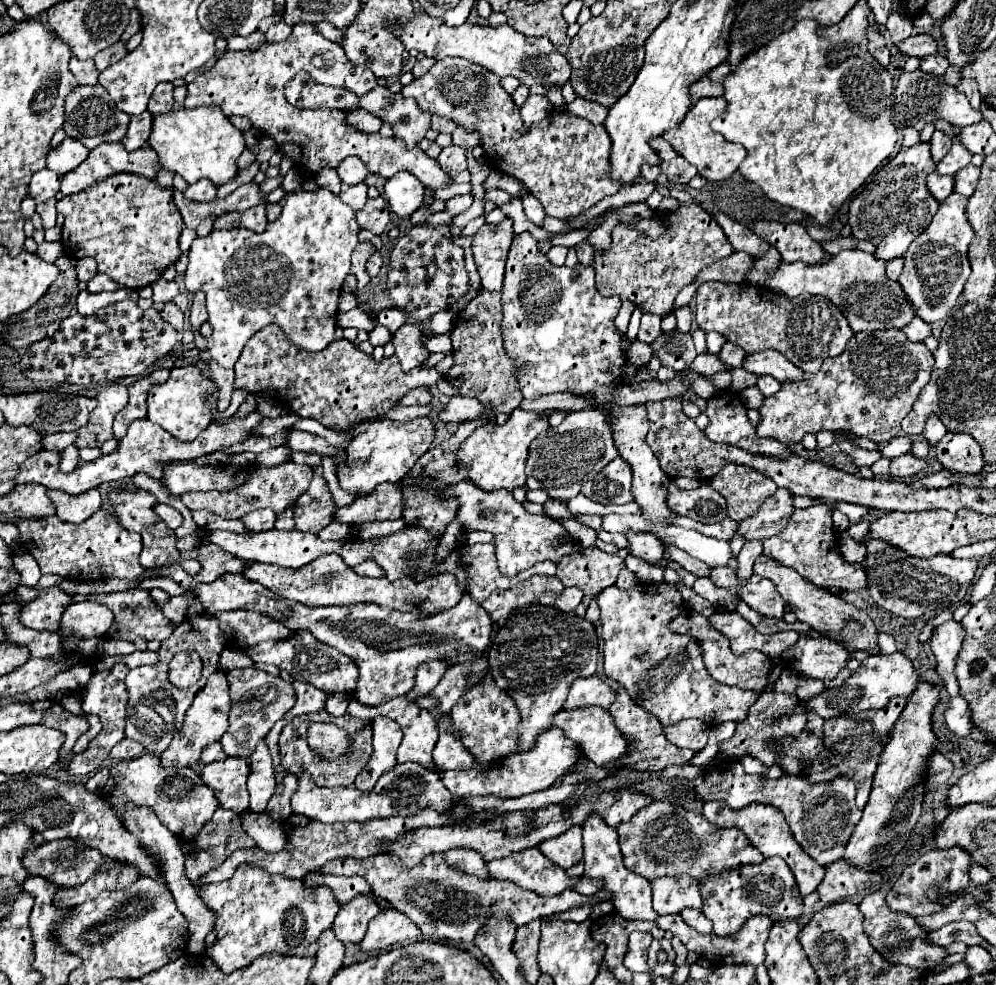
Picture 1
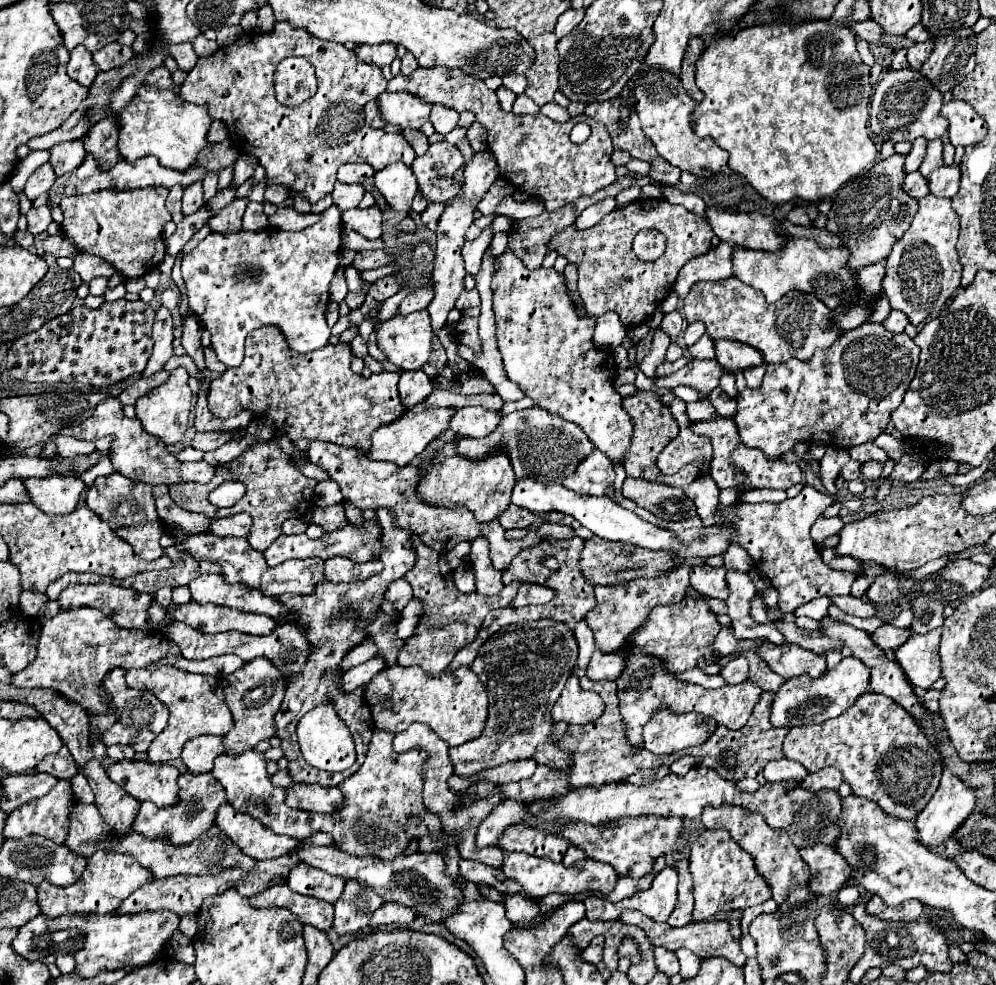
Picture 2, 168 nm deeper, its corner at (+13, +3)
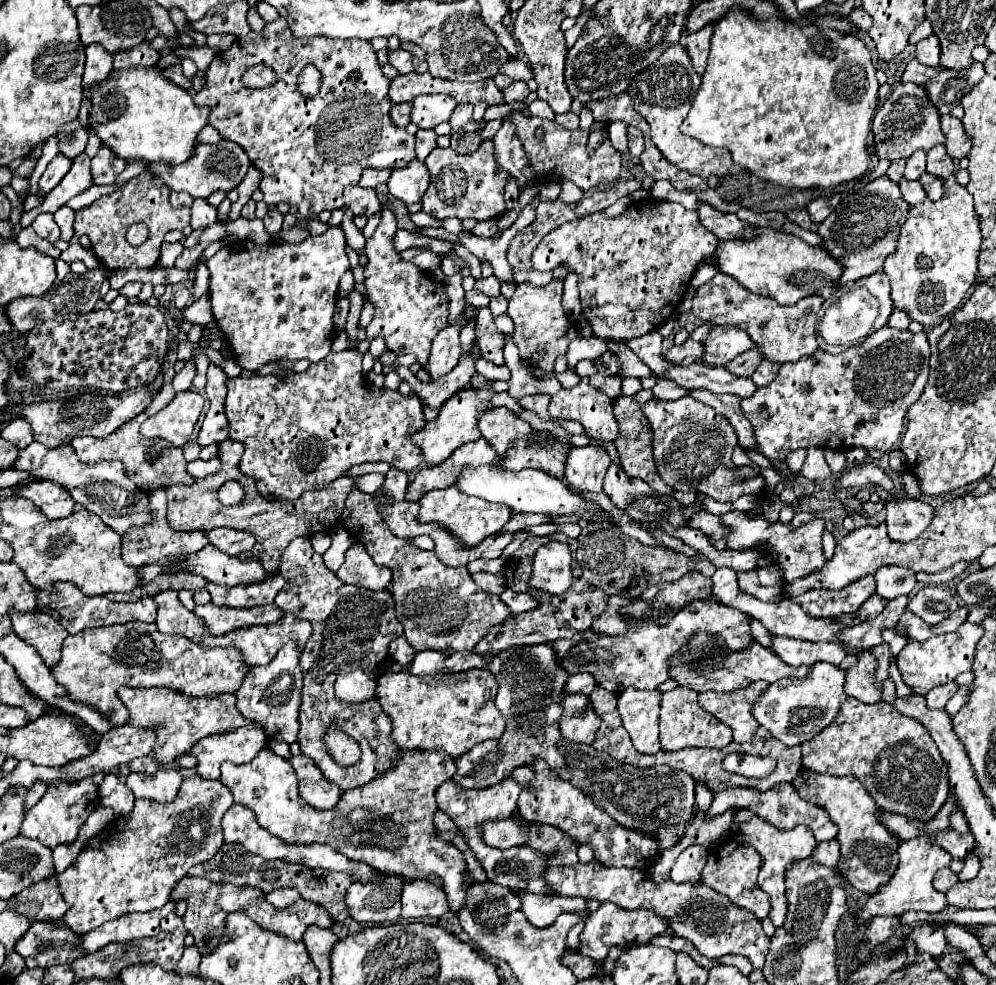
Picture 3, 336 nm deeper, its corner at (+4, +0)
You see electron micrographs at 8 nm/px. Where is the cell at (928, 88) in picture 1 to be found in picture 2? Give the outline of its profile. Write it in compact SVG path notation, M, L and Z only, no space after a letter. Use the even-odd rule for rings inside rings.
M901 69L901 71L885 71L881 75L881 81L877 83L877 89L873 93L871 101L871 119L869 129L871 135L877 141L913 141L917 137L925 137L927 141L939 139L947 133L947 121L939 115L939 109L943 105L943 95L929 85L929 79L925 79L919 71L913 69Z

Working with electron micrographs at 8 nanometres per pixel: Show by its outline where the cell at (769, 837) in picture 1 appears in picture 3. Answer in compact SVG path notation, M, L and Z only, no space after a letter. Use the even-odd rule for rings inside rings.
M736 810L734 812L734 824L730 830L730 838L734 842L742 842L742 844L750 844L752 848L758 848L760 856L762 856L762 868L760 868L760 876L758 876L758 886L770 894L772 900L772 910L770 910L770 918L774 922L774 926L782 926L784 918L786 918L786 888L784 888L784 876L786 876L786 866L788 862L794 860L804 860L812 854L816 840L812 836L812 832L806 826L796 826L794 830L778 830L776 826L772 826L770 822L758 818L754 812L750 810ZM808 838L808 846L806 840Z

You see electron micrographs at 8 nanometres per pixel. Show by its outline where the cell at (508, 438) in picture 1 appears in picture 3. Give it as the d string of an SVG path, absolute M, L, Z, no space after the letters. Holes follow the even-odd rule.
M450 486L446 490L426 492L426 496L420 498L418 520L420 522L438 522L440 526L444 526L446 530L456 534L464 546L474 546L474 544L480 544L486 536L500 532L504 528L504 524L510 520L510 516L512 516L512 510L506 508L504 504L490 504L486 500L466 496L458 486Z

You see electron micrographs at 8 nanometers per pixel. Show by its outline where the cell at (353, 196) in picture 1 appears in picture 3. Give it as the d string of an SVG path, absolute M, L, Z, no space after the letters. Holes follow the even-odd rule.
M360 186L346 188L344 202L346 202L346 208L358 216L370 216L380 210L380 200L376 198L376 192Z

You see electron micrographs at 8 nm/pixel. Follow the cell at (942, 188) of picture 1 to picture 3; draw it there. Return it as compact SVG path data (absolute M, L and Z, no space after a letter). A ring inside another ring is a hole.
M902 178L900 182L900 190L902 190L902 198L910 204L910 206L914 206L914 204L918 204L918 202L922 202L924 198L926 198L926 190L922 188L922 184L918 182L918 180L906 180L906 178Z

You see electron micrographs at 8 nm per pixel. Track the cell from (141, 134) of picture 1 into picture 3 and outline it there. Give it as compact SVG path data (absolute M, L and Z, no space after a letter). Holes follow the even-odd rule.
M100 146L98 154L92 160L94 184L112 184L116 176L126 168L126 160L118 158L108 146Z

